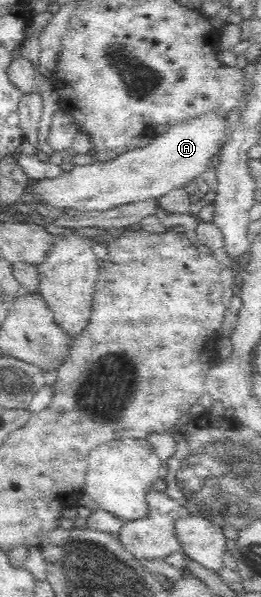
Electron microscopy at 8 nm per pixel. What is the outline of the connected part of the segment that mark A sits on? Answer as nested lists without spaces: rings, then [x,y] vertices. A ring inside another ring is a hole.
[[[221,104],[210,109],[200,116],[169,124],[165,133],[149,140],[145,147],[128,150],[125,154],[118,156],[110,163],[92,163],[89,165],[76,165],[68,173],[63,172],[54,179],[40,179],[31,190],[31,195],[38,194],[51,204],[59,206],[62,209],[77,209],[80,211],[87,210],[109,210],[129,202],[146,201],[160,199],[170,190],[185,186],[190,180],[202,176],[211,166],[211,158],[219,152],[221,144],[227,138],[229,130],[229,120],[227,109],[223,109]]]

